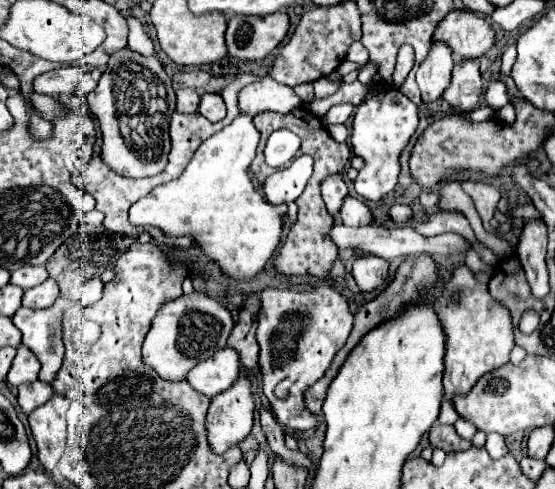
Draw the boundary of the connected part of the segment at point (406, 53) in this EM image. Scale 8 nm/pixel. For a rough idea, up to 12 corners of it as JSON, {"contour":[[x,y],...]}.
{"contour":[[409,44],[397,54],[393,86],[401,88],[415,64]]}

